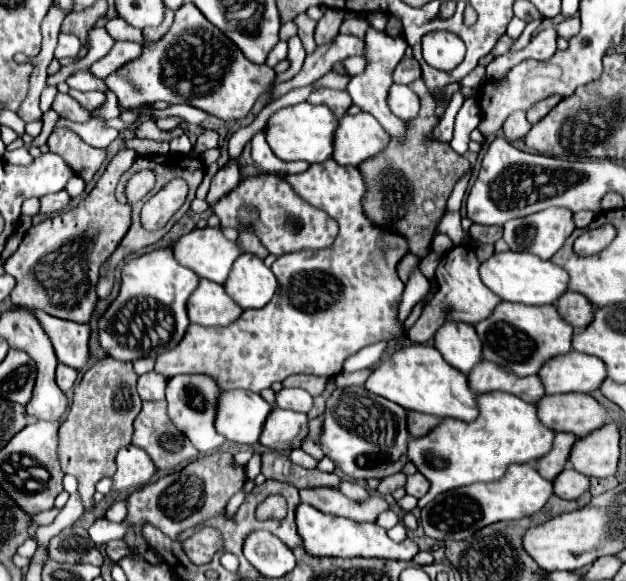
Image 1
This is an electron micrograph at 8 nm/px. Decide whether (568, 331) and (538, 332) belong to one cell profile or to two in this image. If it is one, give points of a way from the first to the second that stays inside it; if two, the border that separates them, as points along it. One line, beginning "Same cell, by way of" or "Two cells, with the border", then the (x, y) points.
Same cell, by way of (553, 329)

